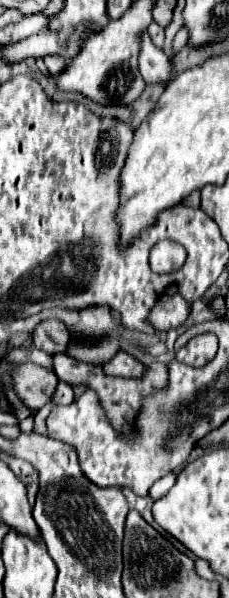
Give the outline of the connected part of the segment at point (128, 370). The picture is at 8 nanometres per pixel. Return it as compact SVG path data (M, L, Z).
M117 352L113 356L113 360L103 364L103 368L105 368L105 374L109 374L109 376L127 376L127 378L141 376L145 372L145 366L125 352Z

